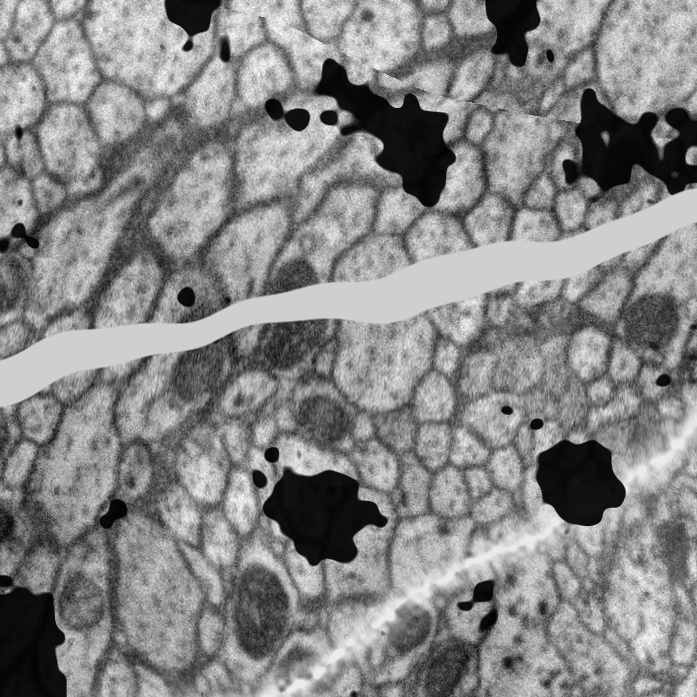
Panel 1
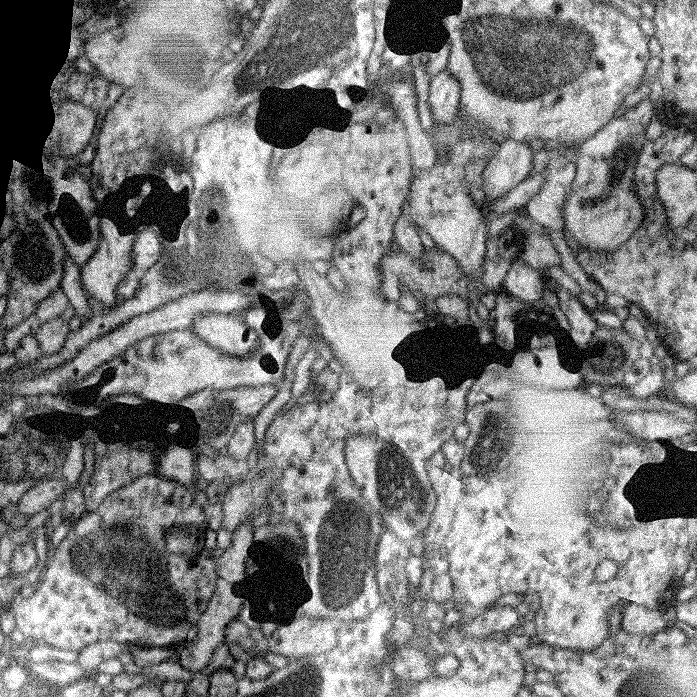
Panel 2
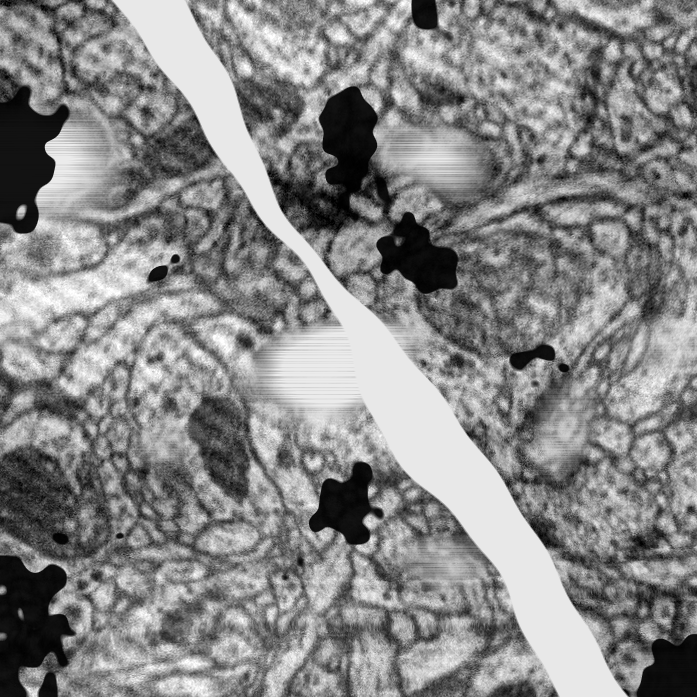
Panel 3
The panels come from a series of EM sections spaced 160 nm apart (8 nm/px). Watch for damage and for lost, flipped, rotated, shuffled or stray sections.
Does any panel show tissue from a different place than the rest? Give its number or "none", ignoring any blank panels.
1

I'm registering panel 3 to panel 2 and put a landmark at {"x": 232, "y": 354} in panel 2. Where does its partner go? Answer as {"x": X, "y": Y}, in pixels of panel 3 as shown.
{"x": 95, "y": 270}

